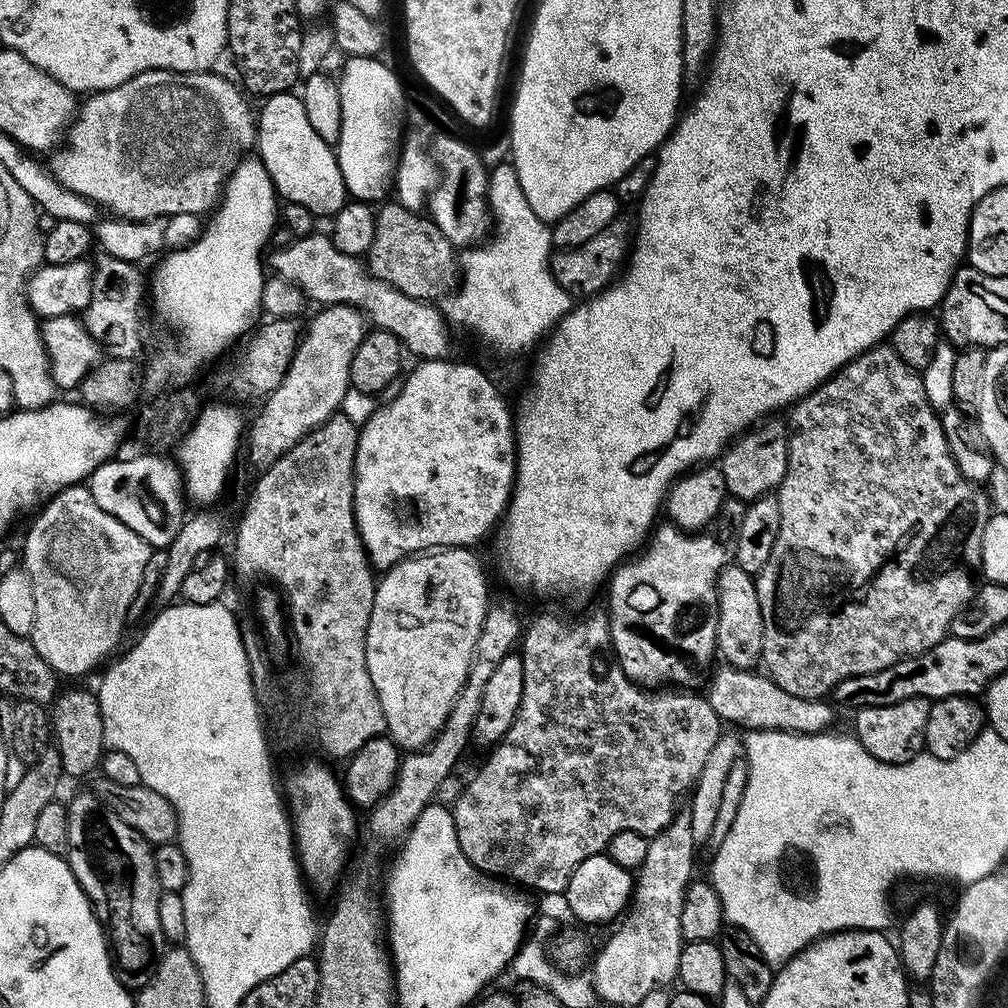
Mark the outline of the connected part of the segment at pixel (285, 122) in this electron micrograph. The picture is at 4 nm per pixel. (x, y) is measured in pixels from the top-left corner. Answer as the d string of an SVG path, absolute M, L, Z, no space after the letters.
M295 91L274 94L267 97L261 104L264 105L258 108L258 127L256 129L256 144L258 149L260 148L258 158L266 166L277 193L289 204L306 206L306 210L310 210L312 215L317 218L335 216L336 211L346 203L348 188L344 185L342 170L336 161L333 145L318 138L314 126L310 126L310 118L306 118L306 106L302 106L299 95Z

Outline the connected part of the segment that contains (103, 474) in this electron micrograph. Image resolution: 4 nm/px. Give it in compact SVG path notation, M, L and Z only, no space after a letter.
M160 456L120 459L113 458L98 465L88 477L86 486L94 502L98 502L106 514L118 518L118 522L130 526L130 530L151 544L153 549L167 549L168 544L174 542L178 530L182 530L186 519L186 493L179 467L171 459L163 460Z

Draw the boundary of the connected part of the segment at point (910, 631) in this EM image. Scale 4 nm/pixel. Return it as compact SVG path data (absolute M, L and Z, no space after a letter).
M881 342L849 364L841 366L826 382L791 405L791 412L792 417L786 420L789 431L786 478L782 478L778 489L782 522L778 525L774 550L770 550L770 562L766 562L764 569L755 577L758 606L762 606L762 664L768 667L765 668L767 675L778 686L782 686L786 694L794 694L794 698L824 700L836 689L838 682L851 676L886 670L886 666L894 666L900 660L921 656L946 639L952 619L963 608L967 608L976 595L978 584L972 581L972 572L981 571L982 530L986 530L990 501L981 485L964 477L950 454L940 416L926 398L923 375L917 369L906 366L906 362L902 362L902 358L898 358L898 354L887 343Z

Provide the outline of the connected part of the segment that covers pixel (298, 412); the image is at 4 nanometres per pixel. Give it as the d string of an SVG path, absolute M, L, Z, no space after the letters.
M329 304L303 329L296 353L280 385L269 392L260 413L246 428L246 448L270 466L286 450L293 448L306 434L340 412L340 403L350 387L348 375L354 350L370 330L364 313L349 304Z

